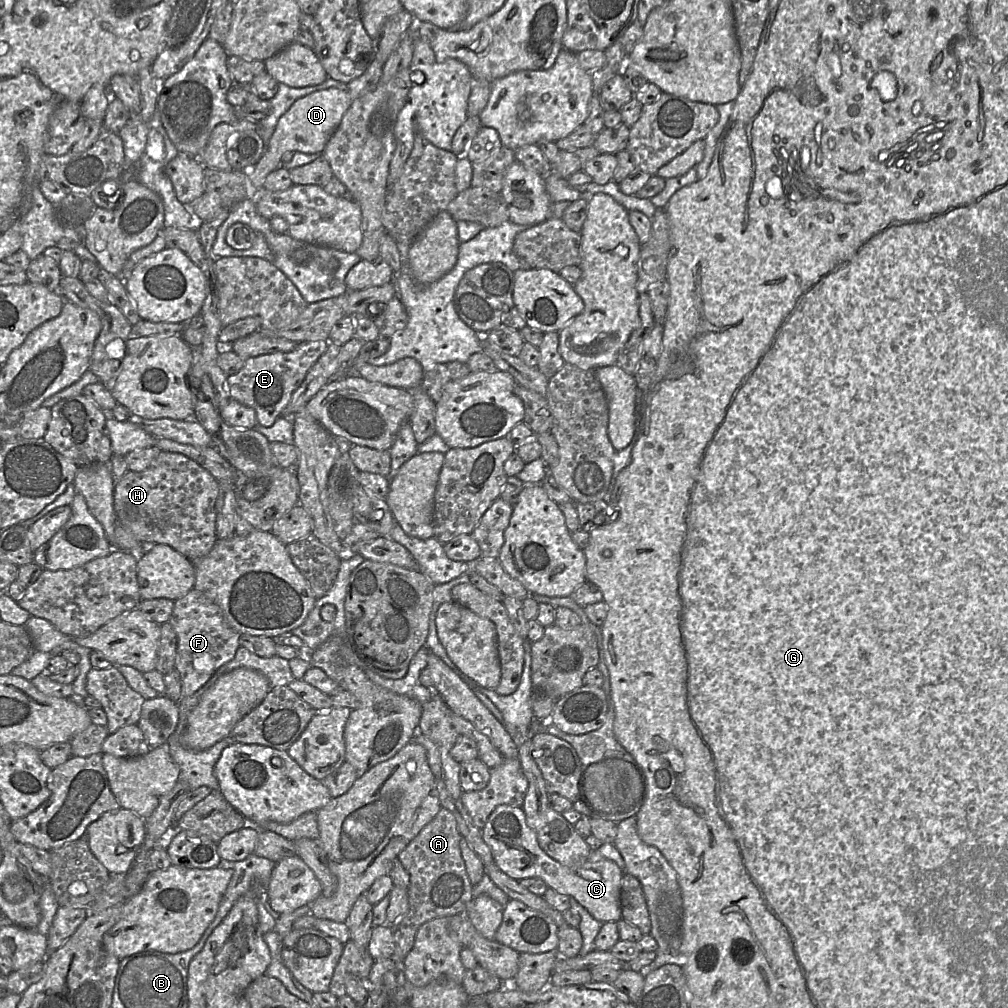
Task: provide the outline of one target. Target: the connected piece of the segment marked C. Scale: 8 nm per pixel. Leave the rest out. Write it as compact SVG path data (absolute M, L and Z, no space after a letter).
M499 805L489 815L487 822L481 830L485 843L490 847L493 859L497 866L510 877L521 880L524 878L540 878L548 887L575 898L596 920L600 922L617 922L621 918L620 891L624 871L612 860L598 861L584 860L572 866L566 866L548 856L540 847L536 833L527 822L521 807Z

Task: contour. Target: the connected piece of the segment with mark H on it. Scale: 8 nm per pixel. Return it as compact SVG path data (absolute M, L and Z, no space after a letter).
M161 451L145 470L128 470L115 481L116 523L138 541L166 544L194 562L206 556L216 542L218 494L218 482L205 468L183 454Z

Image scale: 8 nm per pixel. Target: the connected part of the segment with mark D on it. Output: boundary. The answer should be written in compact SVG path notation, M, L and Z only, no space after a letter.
M327 88L297 99L278 120L261 159L247 171L248 197L246 199L256 200L263 190L265 178L280 166L281 157L286 152L299 151L307 154L322 154L352 101L349 92L339 88Z

